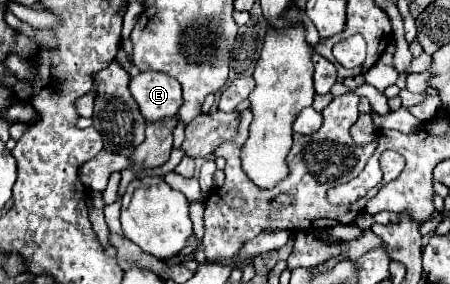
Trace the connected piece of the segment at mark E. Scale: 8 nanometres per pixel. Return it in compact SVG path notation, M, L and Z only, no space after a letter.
M160 71L138 73L130 79L130 93L136 99L146 121L176 115L182 105L180 83Z

